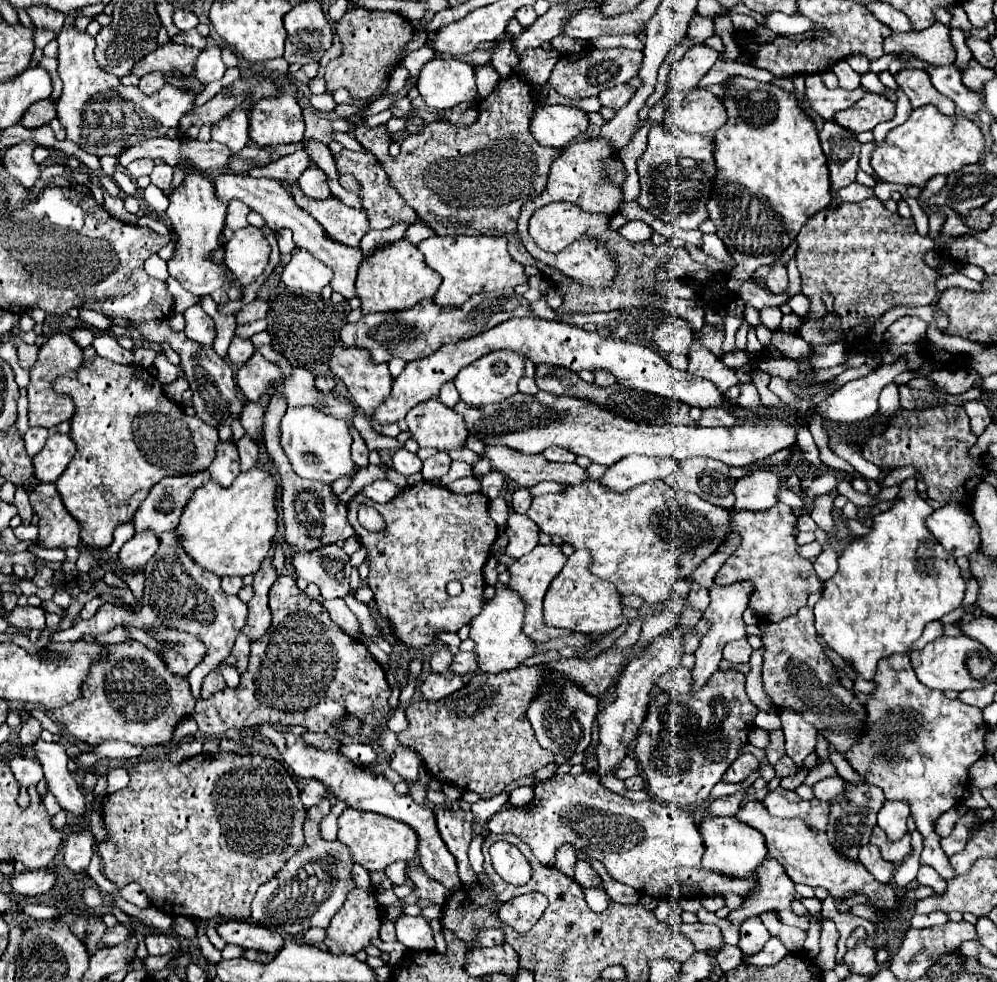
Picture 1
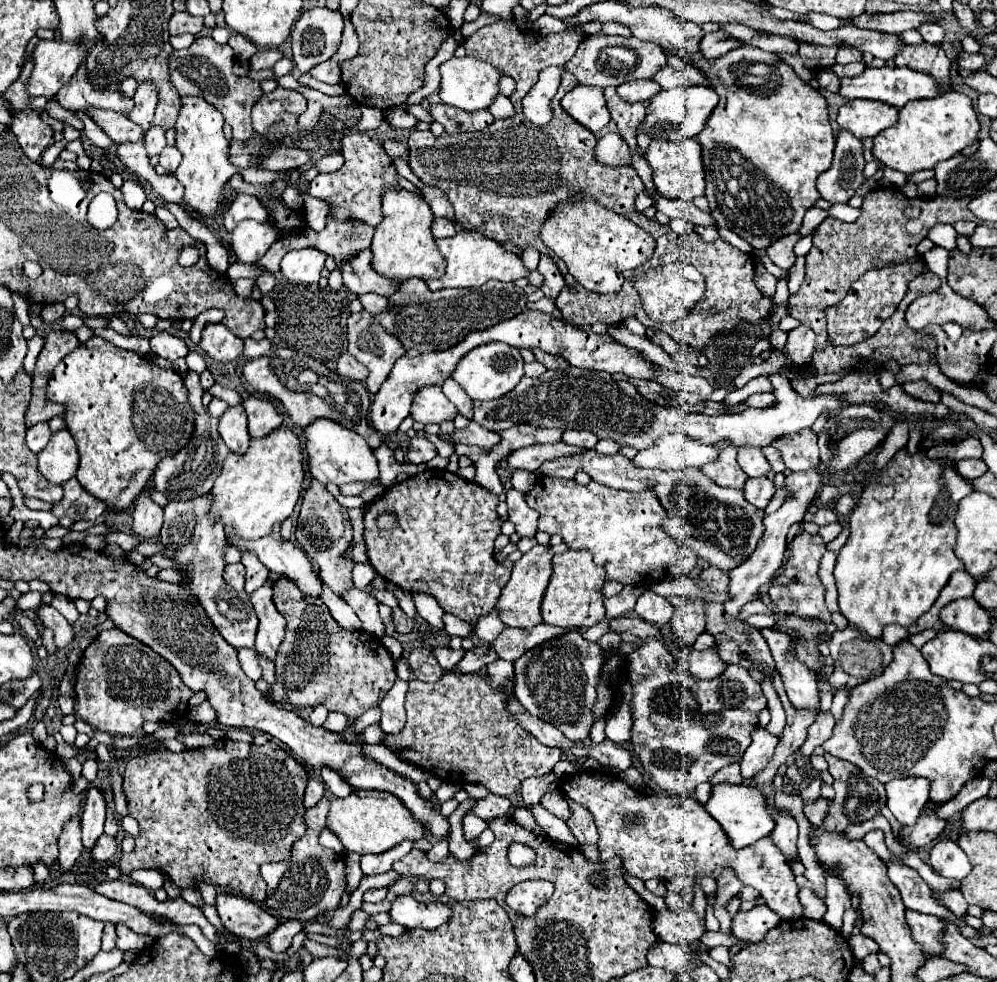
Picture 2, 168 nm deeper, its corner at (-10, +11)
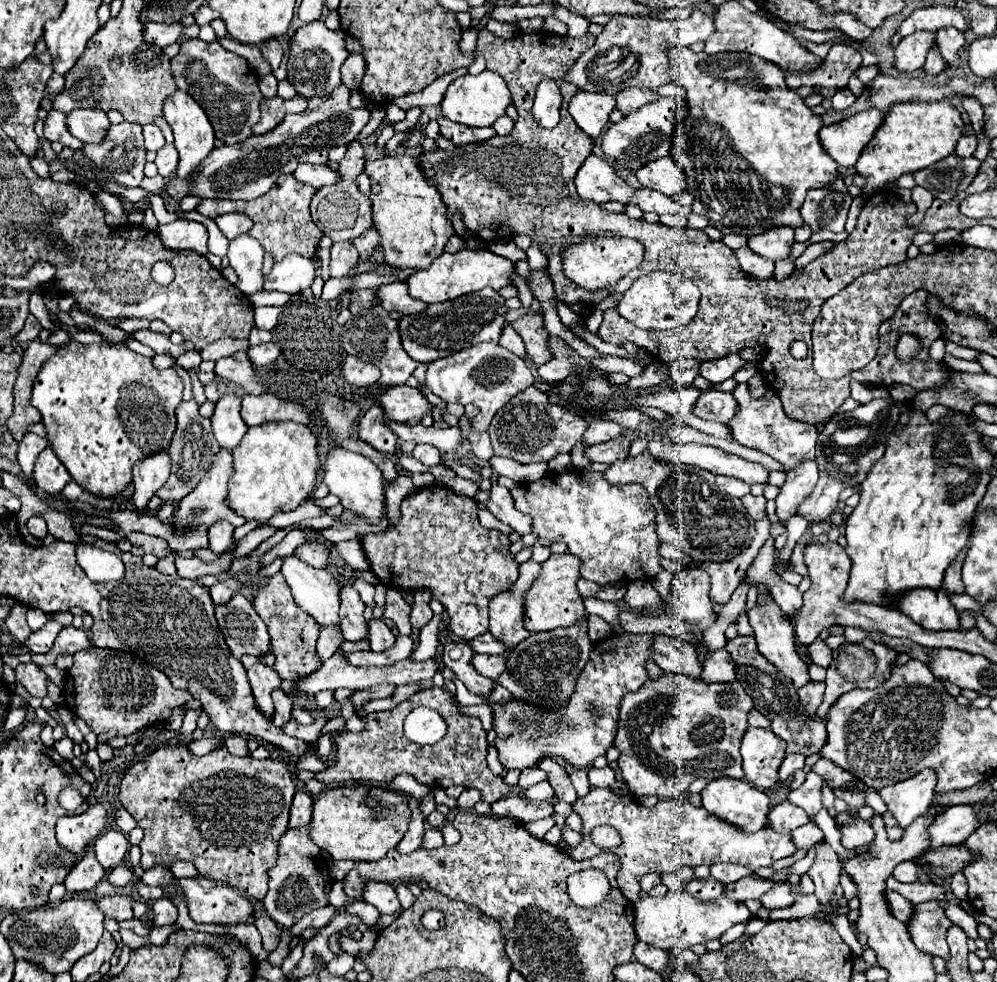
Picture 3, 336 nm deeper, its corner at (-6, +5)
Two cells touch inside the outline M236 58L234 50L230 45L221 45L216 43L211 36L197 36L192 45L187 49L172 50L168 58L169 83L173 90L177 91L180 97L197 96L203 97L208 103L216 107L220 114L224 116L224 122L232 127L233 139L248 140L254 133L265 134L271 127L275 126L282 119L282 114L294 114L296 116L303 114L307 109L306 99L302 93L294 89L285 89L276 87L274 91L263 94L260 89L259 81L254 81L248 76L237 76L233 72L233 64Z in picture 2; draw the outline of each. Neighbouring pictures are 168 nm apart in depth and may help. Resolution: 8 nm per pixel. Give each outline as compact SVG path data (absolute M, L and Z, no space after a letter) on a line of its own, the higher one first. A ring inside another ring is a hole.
M197 36L187 49L172 50L168 58L169 83L180 97L203 97L224 116L232 127L233 139L248 140L255 131L251 121L252 107L263 94L259 81L233 72L236 58L230 45L216 43L211 36Z
M276 87L268 94L262 94L252 107L251 121L255 133L265 134L282 119L282 114L303 114L307 109L304 95L294 89Z

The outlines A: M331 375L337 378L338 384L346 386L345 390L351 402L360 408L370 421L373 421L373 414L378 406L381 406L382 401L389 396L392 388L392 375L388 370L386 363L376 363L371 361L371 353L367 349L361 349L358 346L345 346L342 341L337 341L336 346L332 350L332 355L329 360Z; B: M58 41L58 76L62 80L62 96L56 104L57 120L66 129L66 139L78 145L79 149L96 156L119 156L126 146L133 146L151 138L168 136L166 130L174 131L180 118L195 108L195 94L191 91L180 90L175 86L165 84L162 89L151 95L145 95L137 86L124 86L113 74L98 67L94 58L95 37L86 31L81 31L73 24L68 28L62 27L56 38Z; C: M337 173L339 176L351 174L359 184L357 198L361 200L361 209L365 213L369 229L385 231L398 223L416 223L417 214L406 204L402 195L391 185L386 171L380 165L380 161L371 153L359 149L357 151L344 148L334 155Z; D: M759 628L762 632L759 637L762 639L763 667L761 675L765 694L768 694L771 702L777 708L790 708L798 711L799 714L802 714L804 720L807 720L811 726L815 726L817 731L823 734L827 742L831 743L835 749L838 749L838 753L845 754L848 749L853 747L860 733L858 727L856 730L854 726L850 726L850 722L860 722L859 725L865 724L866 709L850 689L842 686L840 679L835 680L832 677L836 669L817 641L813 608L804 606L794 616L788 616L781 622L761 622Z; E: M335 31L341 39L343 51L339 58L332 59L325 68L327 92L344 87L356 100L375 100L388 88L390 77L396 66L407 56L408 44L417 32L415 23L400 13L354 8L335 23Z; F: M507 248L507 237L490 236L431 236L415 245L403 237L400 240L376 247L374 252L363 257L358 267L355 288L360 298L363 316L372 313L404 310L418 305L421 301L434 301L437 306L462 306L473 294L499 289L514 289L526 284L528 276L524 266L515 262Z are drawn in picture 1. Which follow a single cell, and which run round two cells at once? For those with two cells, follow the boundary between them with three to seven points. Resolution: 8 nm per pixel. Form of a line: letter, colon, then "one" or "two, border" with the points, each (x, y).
A: one
B: one
C: one
D: one
E: one
F: two, border (417, 245), (425, 262), (441, 278), (433, 293), (433, 300)

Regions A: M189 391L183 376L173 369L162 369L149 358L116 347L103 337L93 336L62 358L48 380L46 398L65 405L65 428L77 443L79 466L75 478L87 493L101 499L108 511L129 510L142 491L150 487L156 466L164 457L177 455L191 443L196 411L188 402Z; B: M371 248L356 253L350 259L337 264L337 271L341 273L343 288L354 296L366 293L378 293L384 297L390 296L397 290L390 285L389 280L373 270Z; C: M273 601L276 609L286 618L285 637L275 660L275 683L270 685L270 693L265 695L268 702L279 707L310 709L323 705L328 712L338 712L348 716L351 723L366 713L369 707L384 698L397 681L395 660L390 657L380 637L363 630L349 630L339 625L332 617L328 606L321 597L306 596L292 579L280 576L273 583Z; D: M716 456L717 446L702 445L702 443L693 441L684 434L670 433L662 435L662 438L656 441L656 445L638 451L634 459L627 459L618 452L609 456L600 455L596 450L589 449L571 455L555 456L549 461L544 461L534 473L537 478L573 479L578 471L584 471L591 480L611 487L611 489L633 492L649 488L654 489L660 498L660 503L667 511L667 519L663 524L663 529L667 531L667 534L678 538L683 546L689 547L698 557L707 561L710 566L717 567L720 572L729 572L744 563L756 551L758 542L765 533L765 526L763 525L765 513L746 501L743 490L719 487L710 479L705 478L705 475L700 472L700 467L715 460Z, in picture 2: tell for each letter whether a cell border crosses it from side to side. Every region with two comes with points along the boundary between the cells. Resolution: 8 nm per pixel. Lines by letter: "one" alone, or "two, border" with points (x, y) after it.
A: one
B: one
C: one
D: two, border (631, 459), (636, 466), (644, 468), (659, 468), (661, 470), (686, 467), (699, 468)

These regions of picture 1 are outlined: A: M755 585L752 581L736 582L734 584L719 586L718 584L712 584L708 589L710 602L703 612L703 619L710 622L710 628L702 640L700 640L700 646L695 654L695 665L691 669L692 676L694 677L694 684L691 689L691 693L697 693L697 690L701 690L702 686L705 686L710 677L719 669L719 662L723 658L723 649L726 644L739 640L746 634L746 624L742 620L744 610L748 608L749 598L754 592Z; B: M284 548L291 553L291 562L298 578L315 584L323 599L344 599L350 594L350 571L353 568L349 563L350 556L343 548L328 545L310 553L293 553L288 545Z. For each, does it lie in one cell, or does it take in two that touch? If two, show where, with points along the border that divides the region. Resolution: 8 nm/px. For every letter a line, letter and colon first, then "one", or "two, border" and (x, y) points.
A: one
B: one

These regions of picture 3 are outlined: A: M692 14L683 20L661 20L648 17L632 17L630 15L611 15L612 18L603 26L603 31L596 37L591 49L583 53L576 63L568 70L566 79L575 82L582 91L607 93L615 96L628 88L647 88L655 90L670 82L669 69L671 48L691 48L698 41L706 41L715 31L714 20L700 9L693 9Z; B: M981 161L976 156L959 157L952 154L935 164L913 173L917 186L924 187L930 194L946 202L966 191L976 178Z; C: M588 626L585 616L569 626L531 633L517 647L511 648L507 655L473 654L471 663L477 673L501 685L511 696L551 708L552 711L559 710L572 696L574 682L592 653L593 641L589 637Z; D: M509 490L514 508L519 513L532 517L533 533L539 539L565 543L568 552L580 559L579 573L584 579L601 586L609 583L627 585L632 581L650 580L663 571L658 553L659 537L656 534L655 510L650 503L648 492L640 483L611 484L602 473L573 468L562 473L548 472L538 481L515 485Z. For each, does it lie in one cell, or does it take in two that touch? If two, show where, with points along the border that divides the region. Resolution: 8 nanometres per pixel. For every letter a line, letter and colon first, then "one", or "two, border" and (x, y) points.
A: one
B: one
C: two, border (506, 655), (505, 668), (498, 676), (492, 679)
D: one

